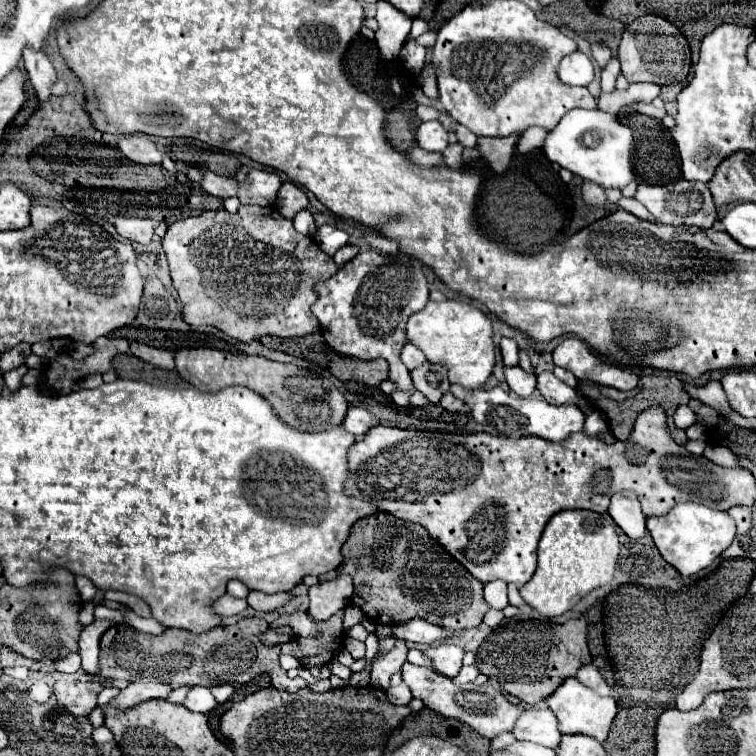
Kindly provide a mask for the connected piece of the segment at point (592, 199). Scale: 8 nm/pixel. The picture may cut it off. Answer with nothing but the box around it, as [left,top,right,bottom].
[583,181,605,205]

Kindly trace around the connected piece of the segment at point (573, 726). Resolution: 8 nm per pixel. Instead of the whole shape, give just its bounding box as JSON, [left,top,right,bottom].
[545,677,617,743]

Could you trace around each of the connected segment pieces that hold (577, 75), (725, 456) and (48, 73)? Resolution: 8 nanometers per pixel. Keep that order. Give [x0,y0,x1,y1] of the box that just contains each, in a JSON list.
[[557,51,593,85],[705,445,739,467],[25,49,57,101]]

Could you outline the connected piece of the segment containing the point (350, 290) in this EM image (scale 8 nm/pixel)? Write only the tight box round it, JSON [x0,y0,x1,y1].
[311,249,429,391]

